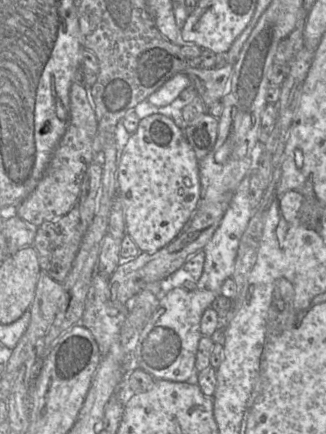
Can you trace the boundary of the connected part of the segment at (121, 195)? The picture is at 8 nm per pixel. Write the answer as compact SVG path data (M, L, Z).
M162 114L140 120L124 146L117 166L117 194L124 213L125 229L141 252L154 253L168 245L185 228L201 201L199 159L184 131Z

